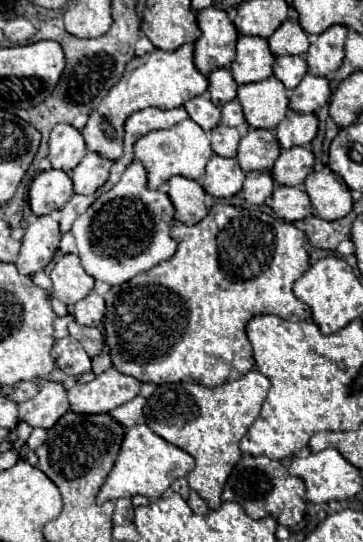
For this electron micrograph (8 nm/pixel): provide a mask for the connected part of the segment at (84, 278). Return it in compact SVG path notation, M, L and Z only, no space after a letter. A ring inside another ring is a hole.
M78 255L60 257L50 271L50 279L54 295L66 305L78 303L94 289L94 279L82 269Z

